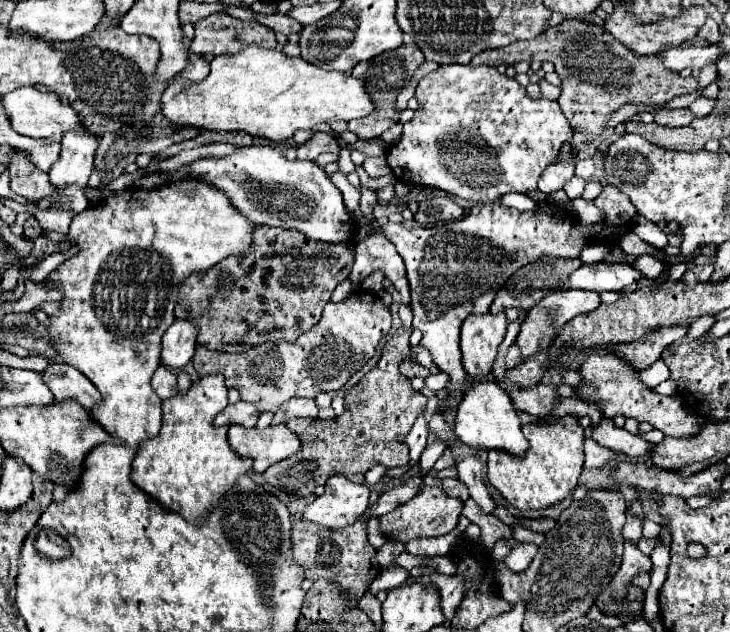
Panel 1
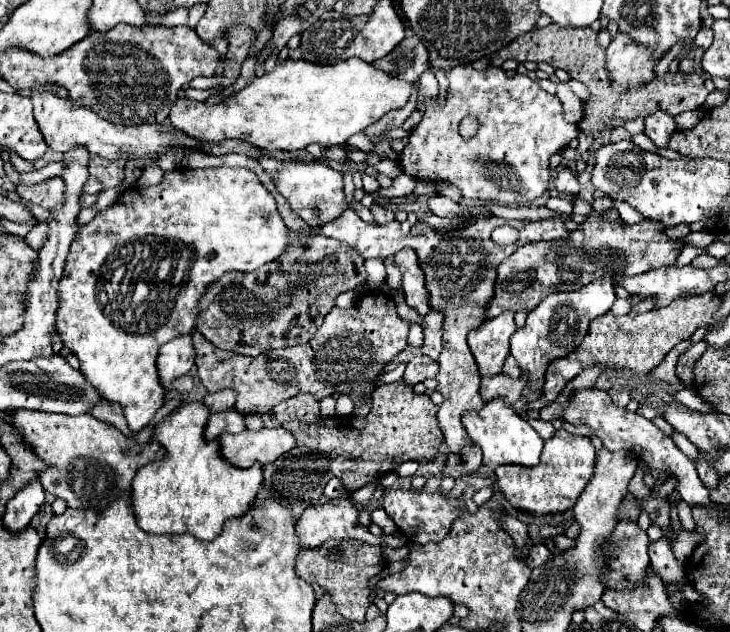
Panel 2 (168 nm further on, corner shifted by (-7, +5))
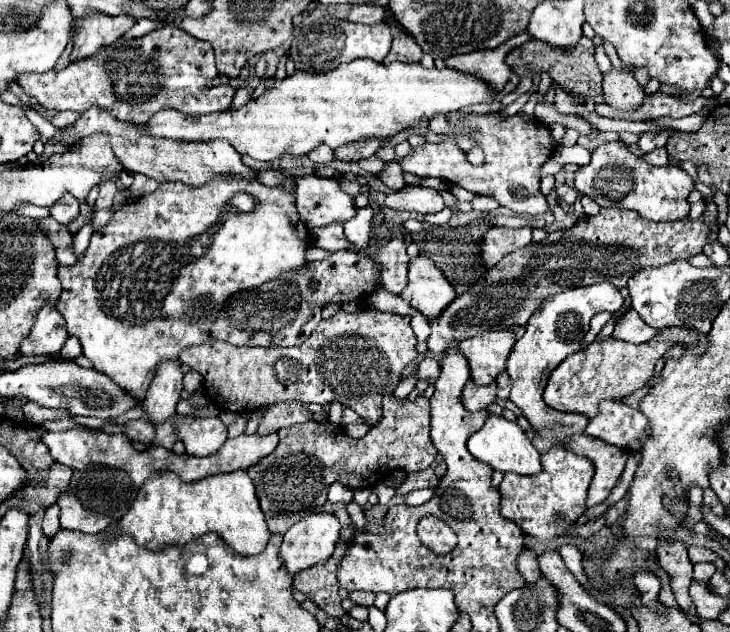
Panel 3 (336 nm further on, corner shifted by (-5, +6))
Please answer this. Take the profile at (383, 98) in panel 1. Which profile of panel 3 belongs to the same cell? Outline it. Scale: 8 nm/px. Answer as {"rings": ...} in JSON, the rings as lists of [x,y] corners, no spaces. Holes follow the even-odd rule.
{"rings":[[[403,33],[403,35],[399,35],[399,37],[393,41],[391,59],[385,59],[383,65],[389,65],[389,63],[393,63],[393,61],[419,63],[421,57],[423,57],[423,51],[421,51],[421,47],[417,45],[417,41],[415,41],[409,33]]]}

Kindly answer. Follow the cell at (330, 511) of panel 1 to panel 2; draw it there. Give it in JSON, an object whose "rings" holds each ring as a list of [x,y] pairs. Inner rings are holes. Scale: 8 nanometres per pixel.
{"rings":[[[337,498],[337,500],[329,500],[327,504],[323,506],[311,506],[307,508],[301,518],[297,520],[297,526],[295,526],[295,534],[297,534],[297,542],[299,542],[299,548],[319,548],[323,546],[327,540],[349,540],[349,538],[359,538],[359,540],[365,540],[372,545],[386,544],[392,548],[398,548],[403,546],[401,540],[393,535],[383,535],[382,538],[373,536],[367,528],[359,526],[357,522],[357,508],[351,504],[349,498]]]}

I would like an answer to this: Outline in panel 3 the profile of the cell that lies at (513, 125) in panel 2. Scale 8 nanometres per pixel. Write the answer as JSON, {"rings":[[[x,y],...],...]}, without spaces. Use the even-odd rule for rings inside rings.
{"rings":[[[461,111],[447,115],[449,125],[455,127],[455,135],[469,135],[469,139],[477,141],[477,145],[485,153],[483,165],[471,165],[465,159],[465,153],[459,149],[455,139],[445,139],[443,143],[425,143],[421,147],[415,147],[413,153],[403,157],[399,165],[403,171],[413,173],[417,177],[437,177],[445,183],[461,185],[463,189],[493,197],[499,205],[511,209],[517,215],[529,215],[537,217],[547,211],[545,195],[539,189],[539,173],[543,163],[553,155],[553,137],[549,127],[525,119],[521,113],[515,115],[503,115],[503,111],[487,113],[487,115],[463,115]],[[463,127],[471,129],[473,133],[465,133]]]}

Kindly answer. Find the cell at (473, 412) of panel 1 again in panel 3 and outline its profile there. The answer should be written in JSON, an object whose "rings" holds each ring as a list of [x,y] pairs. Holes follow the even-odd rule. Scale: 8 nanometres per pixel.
{"rings":[[[491,413],[487,417],[485,425],[469,437],[467,447],[469,447],[469,451],[475,459],[493,467],[493,471],[501,471],[501,473],[511,471],[511,473],[517,473],[517,475],[535,475],[535,473],[541,471],[539,451],[533,447],[533,443],[525,435],[525,431],[515,421],[509,421],[503,415]]]}

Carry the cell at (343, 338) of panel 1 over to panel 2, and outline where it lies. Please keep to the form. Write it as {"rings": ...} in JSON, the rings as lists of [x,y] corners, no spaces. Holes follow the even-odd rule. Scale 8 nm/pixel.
{"rings":[[[367,292],[351,308],[333,308],[325,316],[319,332],[303,346],[269,350],[257,358],[251,358],[221,350],[207,342],[199,332],[193,332],[191,338],[203,386],[209,392],[233,388],[237,392],[235,410],[241,414],[265,414],[277,402],[309,392],[317,400],[347,394],[357,402],[353,416],[365,418],[371,408],[359,406],[359,398],[371,394],[385,364],[389,364],[407,346],[407,334],[409,324],[397,316],[393,298],[381,292]]]}

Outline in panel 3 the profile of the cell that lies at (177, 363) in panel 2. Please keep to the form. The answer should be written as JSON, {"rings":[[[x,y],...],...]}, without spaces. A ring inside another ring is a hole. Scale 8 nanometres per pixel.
{"rings":[[[163,361],[155,369],[155,377],[149,385],[143,407],[151,423],[163,423],[167,417],[175,415],[175,405],[183,389],[181,361]]]}

